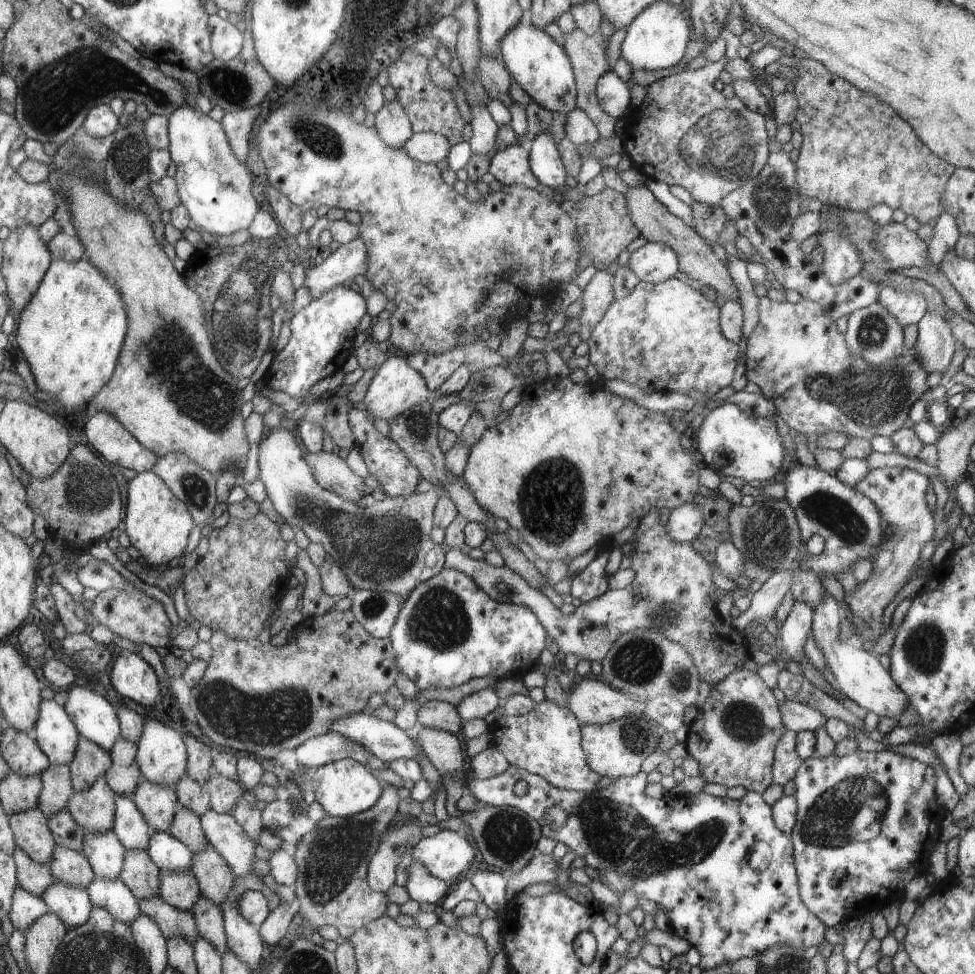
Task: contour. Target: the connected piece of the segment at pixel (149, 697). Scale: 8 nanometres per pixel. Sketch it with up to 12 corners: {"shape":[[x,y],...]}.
{"shape":[[122,649],[110,680],[146,708],[162,694],[154,668]]}

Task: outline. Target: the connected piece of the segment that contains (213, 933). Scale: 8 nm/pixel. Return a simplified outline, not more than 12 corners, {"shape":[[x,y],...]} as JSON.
{"shape":[[200,896],[192,910],[200,938],[224,956],[222,907]]}

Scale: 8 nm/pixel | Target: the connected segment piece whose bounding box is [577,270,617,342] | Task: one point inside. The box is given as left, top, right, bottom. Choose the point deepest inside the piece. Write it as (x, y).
(598, 294)

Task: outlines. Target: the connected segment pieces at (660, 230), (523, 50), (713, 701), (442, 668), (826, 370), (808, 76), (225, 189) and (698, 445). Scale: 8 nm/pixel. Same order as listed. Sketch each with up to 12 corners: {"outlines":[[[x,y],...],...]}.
{"outlines":[[[645,184],[628,188],[631,218],[670,246],[680,272],[740,302],[738,285],[712,248]],[[527,21],[498,55],[542,108],[580,108],[567,49]],[[758,673],[712,687],[686,752],[706,782],[762,793],[783,712]],[[446,567],[389,639],[420,691],[536,668],[534,611]],[[760,297],[746,379],[791,432],[890,437],[928,390],[914,347],[852,354],[824,308]],[[804,56],[800,198],[942,215],[955,166]],[[172,112],[180,205],[230,236],[261,208],[222,122]],[[736,404],[708,411],[693,440],[720,476],[765,484],[782,432]]]}

